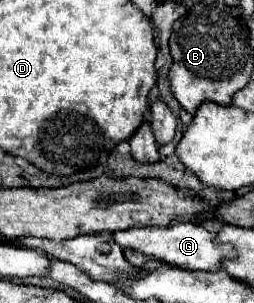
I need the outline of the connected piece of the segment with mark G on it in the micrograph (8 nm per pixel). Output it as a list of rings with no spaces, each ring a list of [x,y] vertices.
[[[174,223],[172,227],[140,227],[140,229],[126,229],[114,231],[114,241],[122,249],[136,249],[144,255],[150,255],[162,263],[182,269],[200,269],[200,271],[218,271],[222,259],[236,257],[234,247],[222,245],[216,241],[216,233],[208,231],[204,225],[192,223]]]

